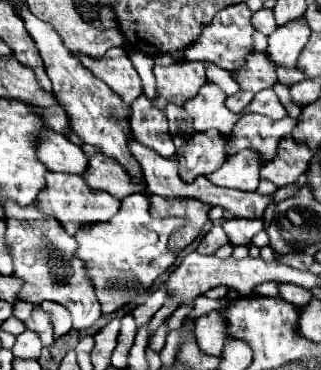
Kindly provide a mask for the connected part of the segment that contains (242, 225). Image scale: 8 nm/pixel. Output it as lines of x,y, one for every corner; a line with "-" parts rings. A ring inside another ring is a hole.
231,218
224,222
223,230
233,246
249,246
253,236
263,230
263,220
245,220
245,218

